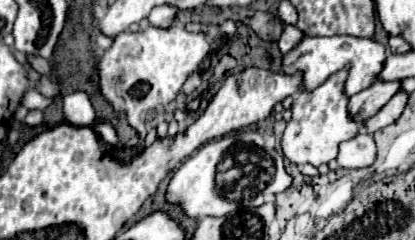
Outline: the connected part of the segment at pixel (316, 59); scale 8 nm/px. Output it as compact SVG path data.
M304 36L290 52L286 52L282 56L282 72L284 74L296 74L302 72L302 84L300 90L312 92L316 90L320 84L326 82L328 76L340 72L342 68L350 66L348 70L348 80L344 84L344 94L352 96L358 94L360 90L368 88L370 84L374 84L378 72L382 70L386 60L384 54L384 46L378 44L376 40L368 40L368 38L354 38L354 36L324 36L324 38L312 38L312 36Z

